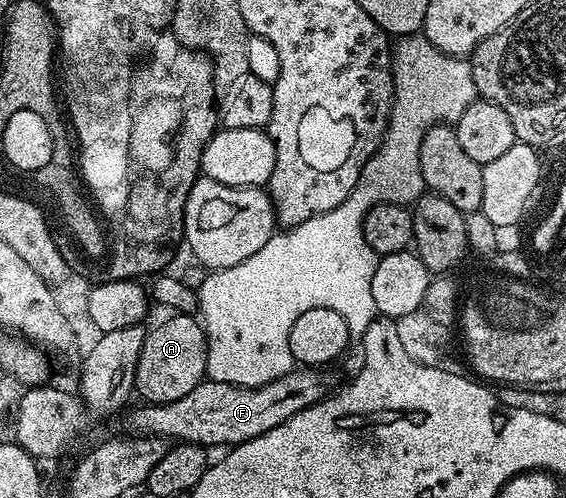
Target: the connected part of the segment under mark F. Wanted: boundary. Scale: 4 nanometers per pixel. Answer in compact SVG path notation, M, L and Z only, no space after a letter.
M293 370L260 388L242 388L205 378L185 398L177 398L177 402L144 403L143 408L133 409L127 416L126 431L136 436L162 436L168 442L185 444L244 444L323 399L323 380L315 372L318 371Z

